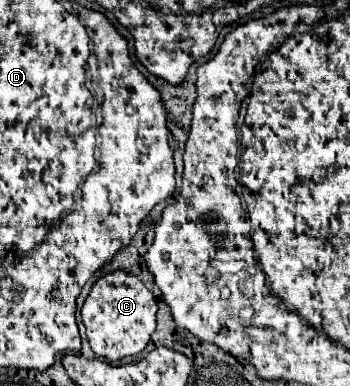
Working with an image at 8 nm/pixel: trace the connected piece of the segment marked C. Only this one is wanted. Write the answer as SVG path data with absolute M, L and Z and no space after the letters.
M116 270L96 280L80 314L94 354L106 360L120 360L136 356L146 348L156 330L156 312L156 300L142 280L134 274Z

